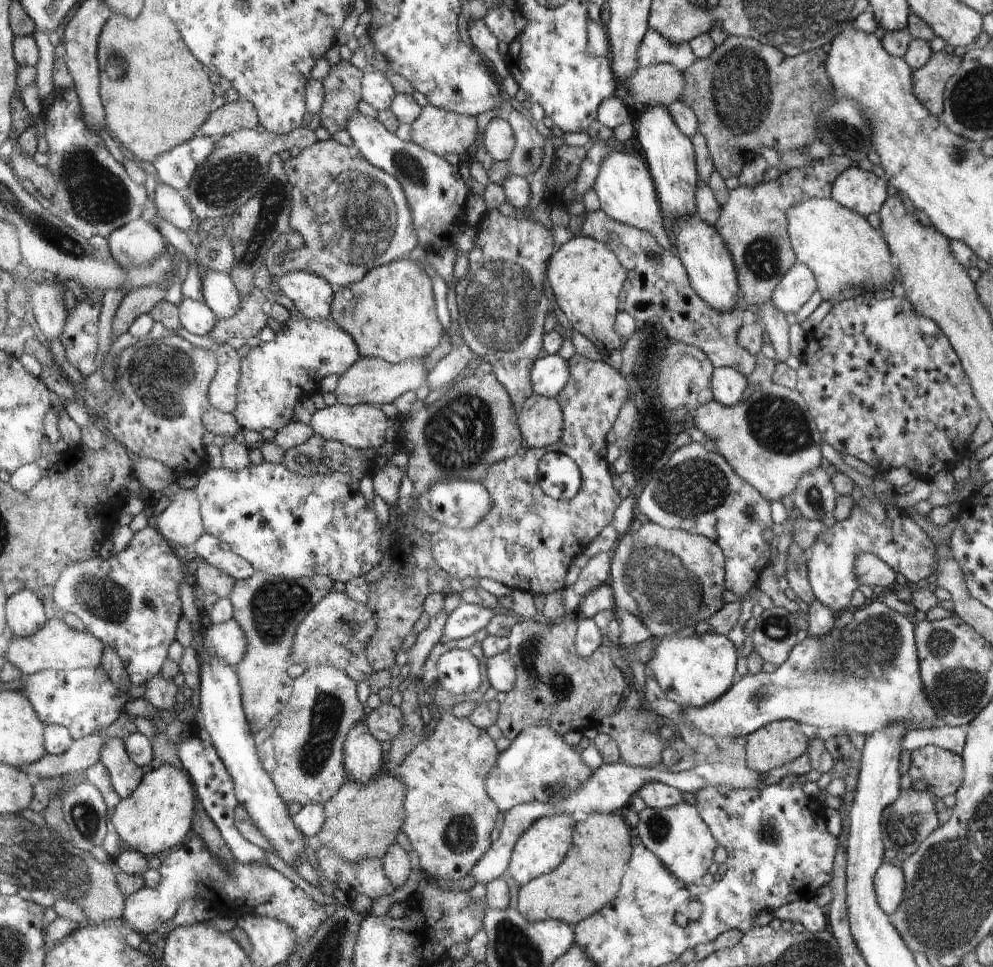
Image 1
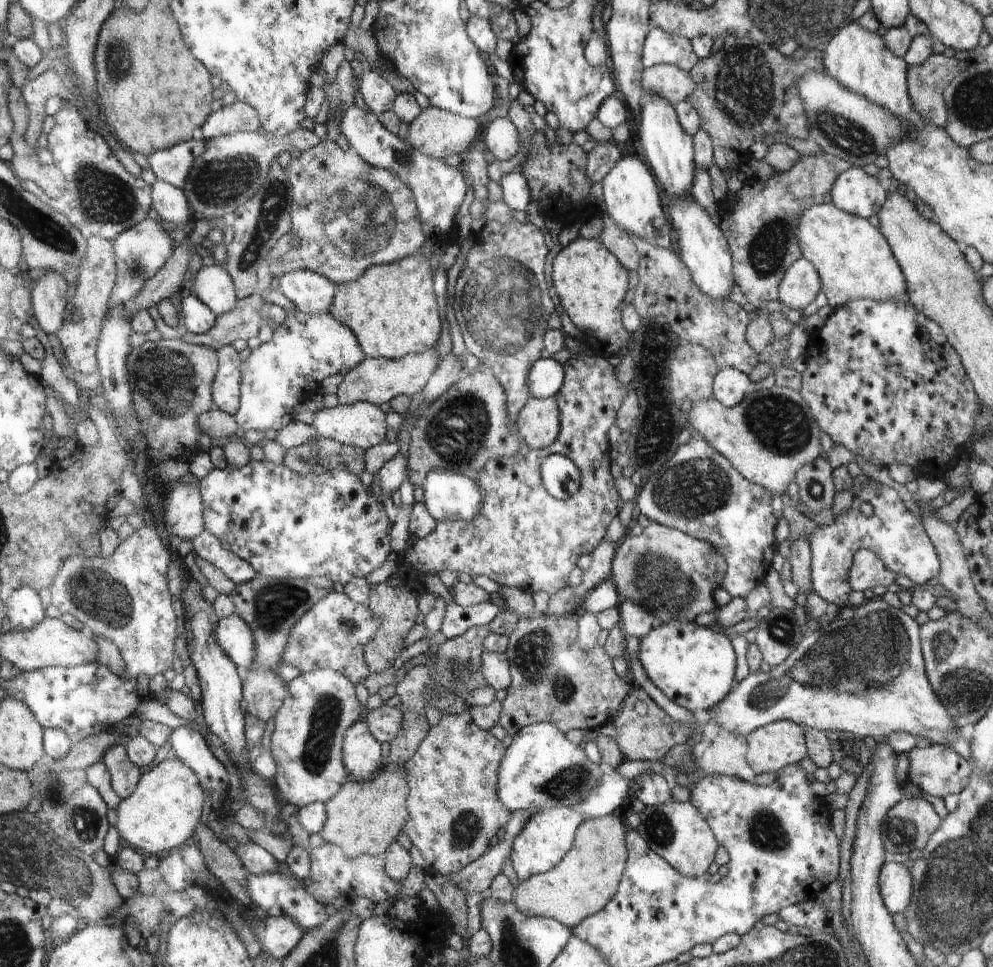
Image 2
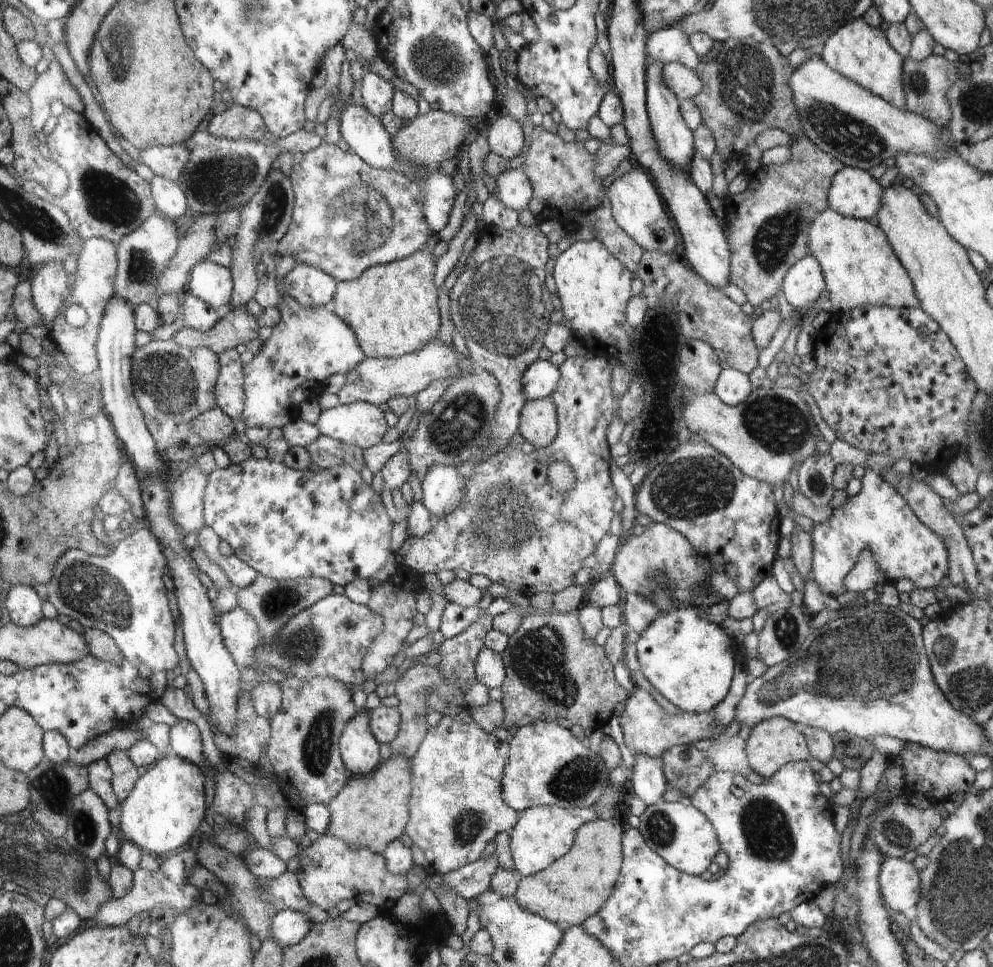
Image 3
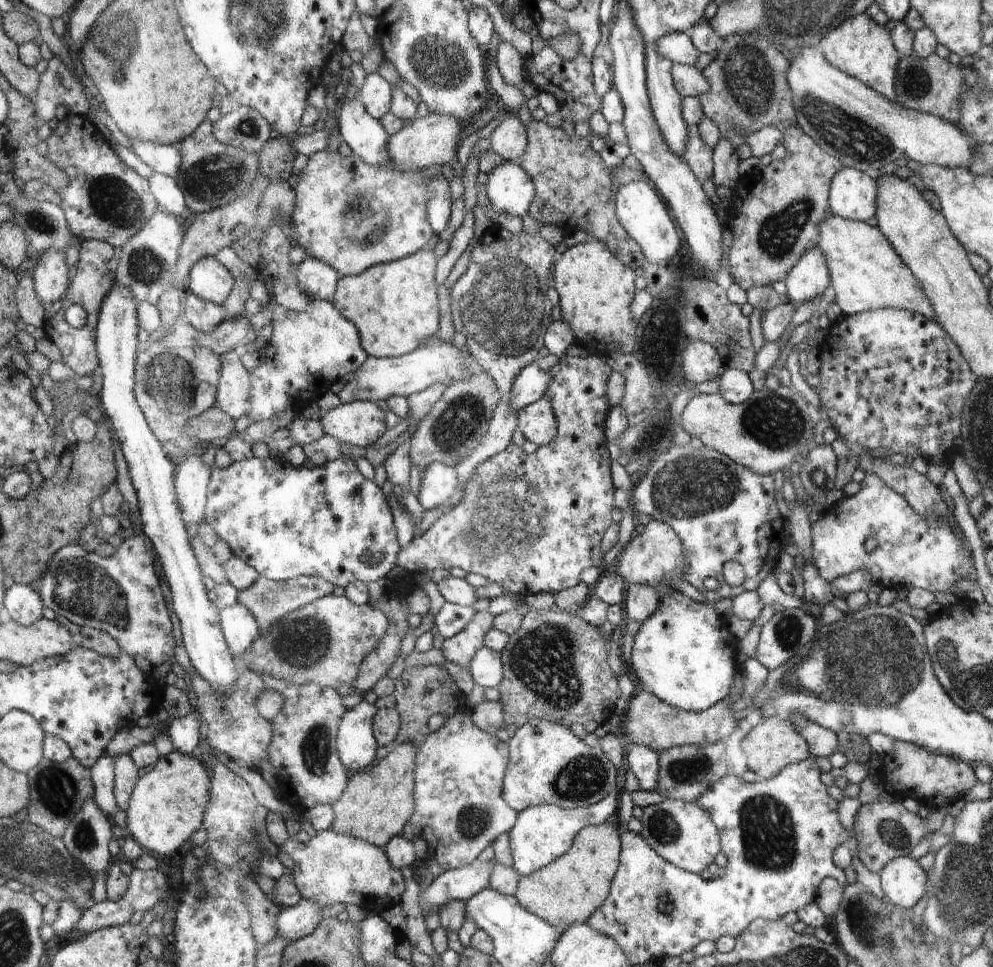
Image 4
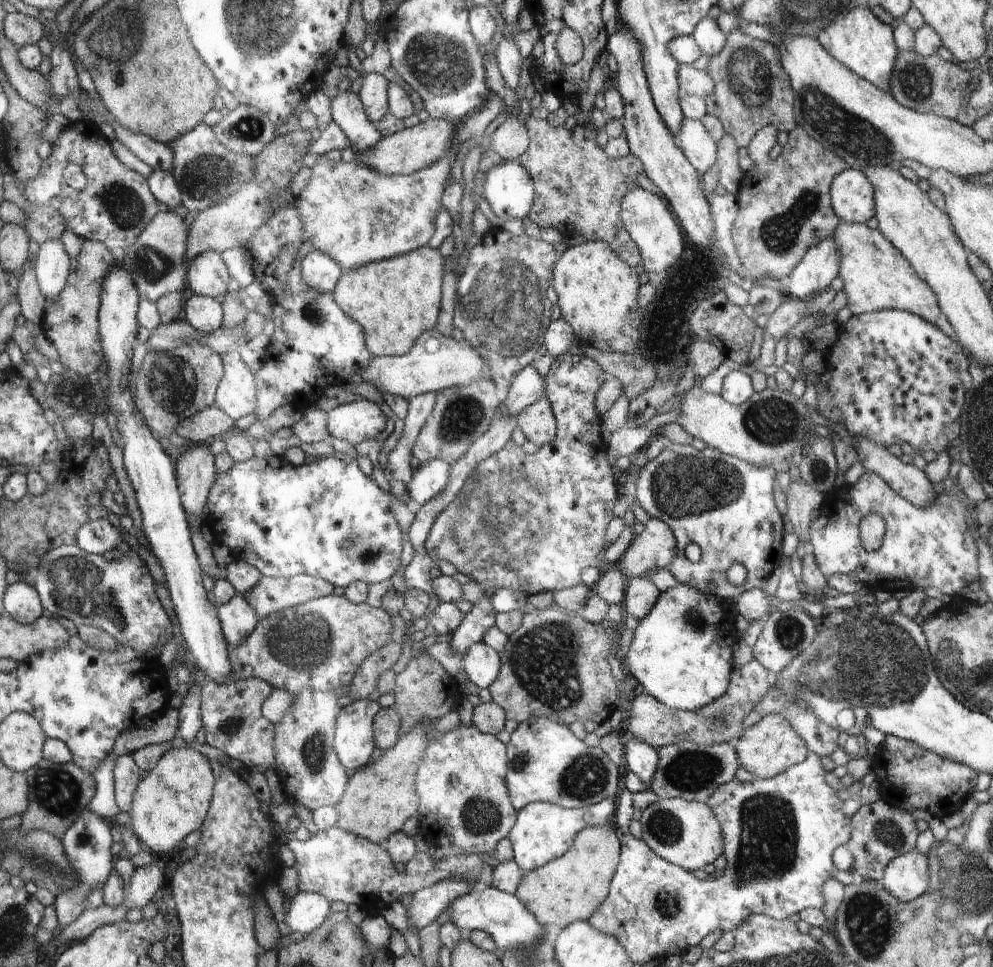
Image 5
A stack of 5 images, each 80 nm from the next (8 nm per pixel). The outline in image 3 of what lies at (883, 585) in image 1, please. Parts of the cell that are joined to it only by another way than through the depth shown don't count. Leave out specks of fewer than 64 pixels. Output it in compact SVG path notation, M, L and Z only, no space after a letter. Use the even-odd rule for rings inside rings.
M867 549L862 550L858 554L856 564L846 574L844 589L847 592L854 592L854 594L862 596L866 590L880 590L887 582L889 581L886 579L886 576L882 574L882 570L878 568L878 564L874 562L874 556Z

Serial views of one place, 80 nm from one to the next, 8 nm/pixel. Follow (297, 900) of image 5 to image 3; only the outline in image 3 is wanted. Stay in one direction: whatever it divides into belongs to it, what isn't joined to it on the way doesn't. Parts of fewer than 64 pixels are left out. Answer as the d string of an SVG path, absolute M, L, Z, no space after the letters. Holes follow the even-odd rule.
M284 909L274 915L271 924L271 938L282 948L300 942L313 928L313 920L307 912Z

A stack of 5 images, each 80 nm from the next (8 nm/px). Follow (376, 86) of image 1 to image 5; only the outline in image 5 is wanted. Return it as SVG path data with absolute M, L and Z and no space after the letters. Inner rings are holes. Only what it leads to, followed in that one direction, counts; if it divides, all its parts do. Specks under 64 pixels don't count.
M371 72L362 77L362 86L359 90L361 103L369 119L376 124L384 115L389 112L387 90L389 80L386 74Z

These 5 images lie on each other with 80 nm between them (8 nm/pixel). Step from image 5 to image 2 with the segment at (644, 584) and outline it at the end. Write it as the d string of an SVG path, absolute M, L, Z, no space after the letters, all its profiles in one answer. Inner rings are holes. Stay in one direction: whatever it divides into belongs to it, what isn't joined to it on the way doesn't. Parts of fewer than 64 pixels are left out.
M623 597L618 605L620 626L624 636L634 636L642 640L652 632L654 616L642 605Z

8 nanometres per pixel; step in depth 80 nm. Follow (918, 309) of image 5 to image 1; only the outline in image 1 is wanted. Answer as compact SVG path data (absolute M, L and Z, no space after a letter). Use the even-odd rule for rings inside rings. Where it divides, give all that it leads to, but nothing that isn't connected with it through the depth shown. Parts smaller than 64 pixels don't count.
M813 197L802 200L800 204L788 208L786 222L788 222L788 242L796 256L796 264L806 264L812 270L817 290L820 291L824 301L831 305L846 298L842 294L848 288L856 288L857 292L882 297L883 293L887 293L886 286L890 286L896 274L899 274L897 268L892 266L891 253L883 239L882 232L874 229L862 214L840 206L831 197Z

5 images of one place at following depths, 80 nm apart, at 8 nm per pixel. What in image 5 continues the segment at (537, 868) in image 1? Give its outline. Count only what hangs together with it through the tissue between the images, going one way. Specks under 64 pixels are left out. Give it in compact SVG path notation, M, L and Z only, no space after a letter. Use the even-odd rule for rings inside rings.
M603 800L593 806L579 809L565 809L560 805L536 801L521 808L516 826L508 838L513 846L513 859L522 872L533 871L551 860L560 858L573 847L576 836L586 827L606 826L610 814L615 813L616 801Z

